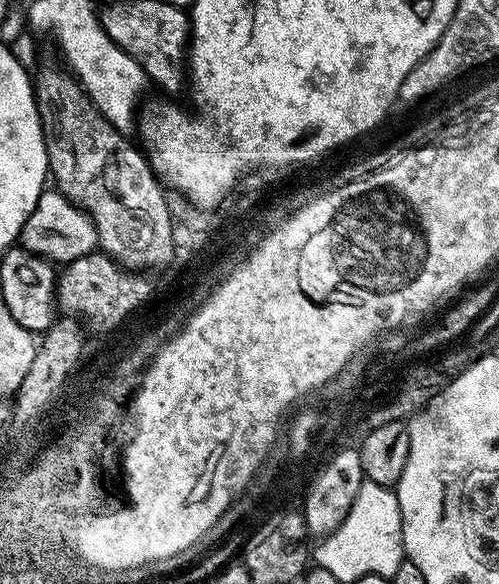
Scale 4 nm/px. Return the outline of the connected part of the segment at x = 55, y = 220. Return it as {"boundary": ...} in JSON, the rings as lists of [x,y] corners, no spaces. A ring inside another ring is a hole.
{"boundary":[[[46,189],[38,197],[30,217],[26,217],[22,225],[18,243],[24,250],[48,260],[53,265],[73,263],[78,257],[93,254],[98,247],[96,230],[90,216],[55,189]]]}

